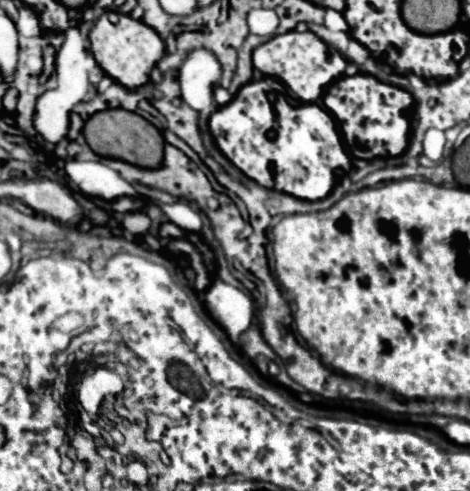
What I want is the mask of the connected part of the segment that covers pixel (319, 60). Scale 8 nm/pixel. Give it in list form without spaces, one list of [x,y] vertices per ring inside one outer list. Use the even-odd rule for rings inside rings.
[[[296,30],[274,36],[266,44],[260,44],[252,52],[252,62],[254,62],[254,68],[258,68],[264,76],[270,76],[282,82],[288,90],[292,90],[304,102],[316,102],[324,92],[324,88],[344,74],[344,68],[348,64],[346,58],[338,54],[338,50],[326,46],[316,34],[296,32]]]

